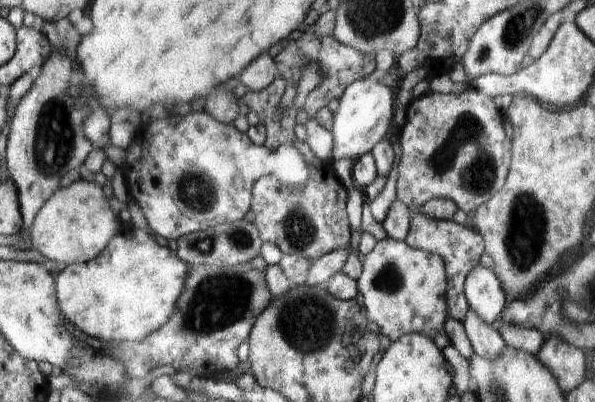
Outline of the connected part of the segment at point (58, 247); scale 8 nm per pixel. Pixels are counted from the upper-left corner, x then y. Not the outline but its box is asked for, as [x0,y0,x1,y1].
[29,181,124,265]

